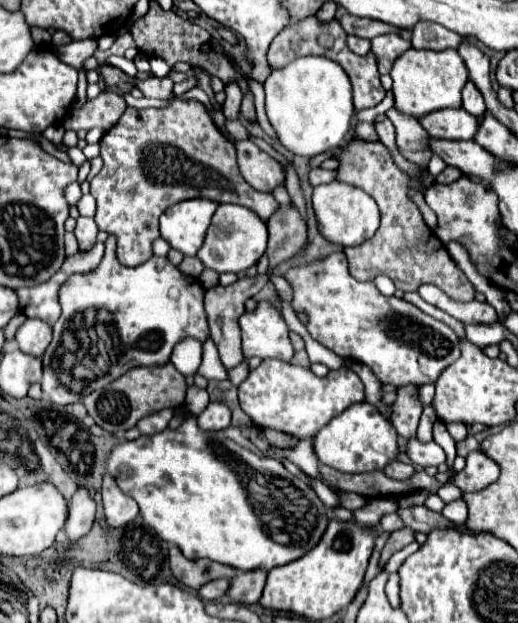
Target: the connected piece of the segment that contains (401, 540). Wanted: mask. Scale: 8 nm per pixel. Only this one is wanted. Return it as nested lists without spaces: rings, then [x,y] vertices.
[[[409,527],[391,533],[389,539],[387,539],[387,543],[385,543],[385,547],[383,547],[383,551],[381,551],[381,561],[379,561],[379,565],[387,563],[387,559],[389,559],[395,551],[403,549],[405,545],[409,545],[409,543],[413,543],[413,541],[415,541],[415,531],[409,529]]]

